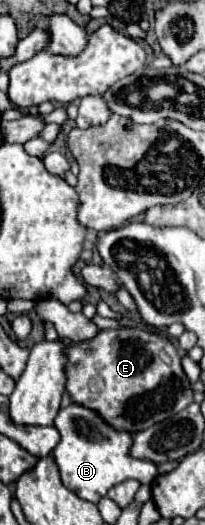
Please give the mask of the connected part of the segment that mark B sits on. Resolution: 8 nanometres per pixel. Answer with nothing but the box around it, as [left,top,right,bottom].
[53,404,157,504]

